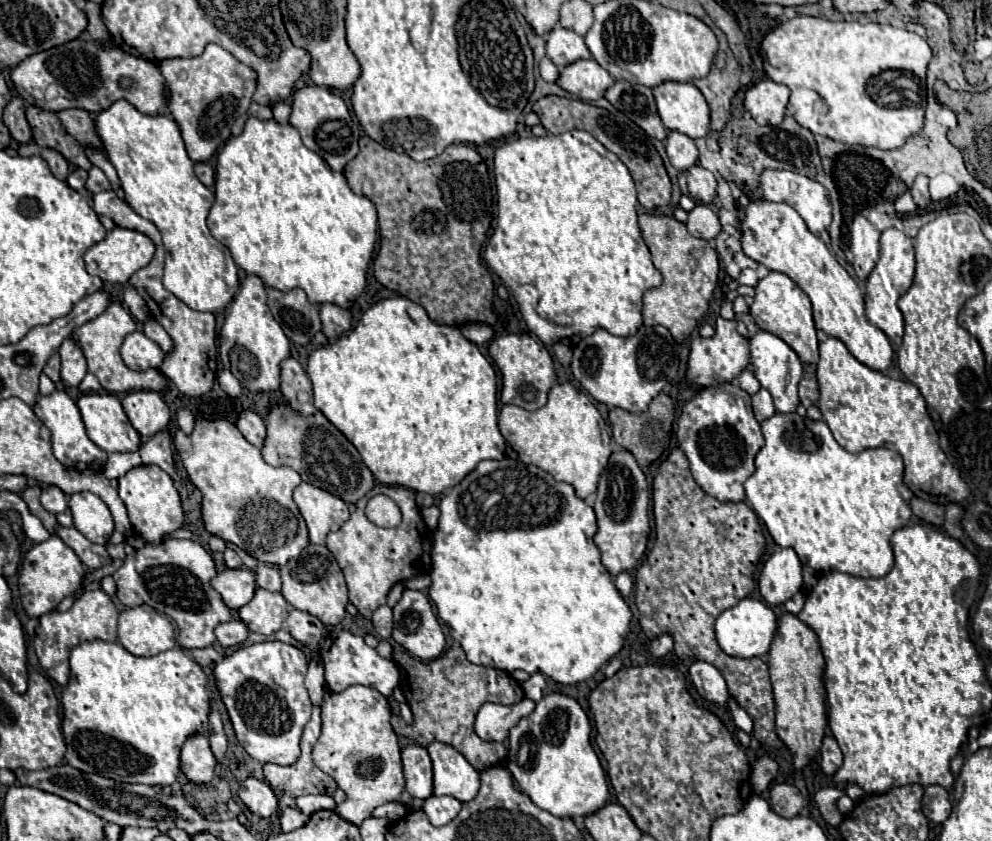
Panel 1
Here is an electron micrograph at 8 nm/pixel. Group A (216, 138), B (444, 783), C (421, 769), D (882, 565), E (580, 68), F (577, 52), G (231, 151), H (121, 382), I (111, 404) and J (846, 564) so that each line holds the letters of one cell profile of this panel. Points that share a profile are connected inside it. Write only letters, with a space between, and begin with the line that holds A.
A
B
C
D J
E
F
G
H
I

